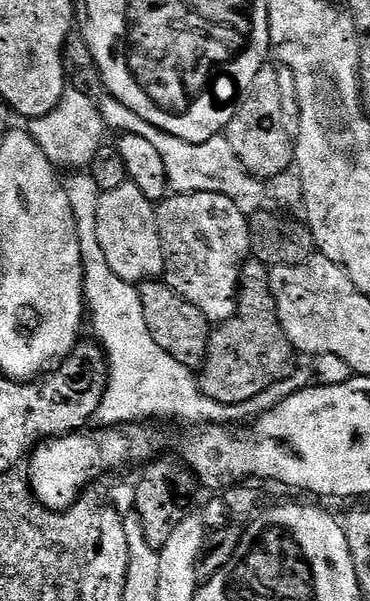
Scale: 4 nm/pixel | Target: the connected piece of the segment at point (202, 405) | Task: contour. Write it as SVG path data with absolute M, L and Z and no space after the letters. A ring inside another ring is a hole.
M72 172L69 178L63 179L64 191L66 196L70 200L70 212L74 212L74 224L76 225L76 231L78 232L78 248L82 252L82 272L84 273L84 304L86 307L87 317L90 319L90 326L92 322L92 330L95 341L98 343L101 350L104 352L104 357L108 360L108 383L104 389L104 395L102 396L102 402L98 404L96 409L95 421L99 423L101 427L112 428L117 424L132 424L137 420L144 420L147 414L169 414L172 418L177 418L180 422L192 422L188 424L232 424L235 423L236 414L238 414L237 407L227 406L226 404L218 404L218 400L210 400L210 396L206 396L200 390L200 383L197 375L193 373L191 369L182 364L178 364L178 360L174 360L174 356L170 356L170 352L166 352L162 348L158 348L158 344L154 341L154 336L150 336L150 328L146 328L146 316L142 316L142 300L140 299L139 289L133 283L122 280L122 276L117 276L114 272L114 268L110 268L109 262L106 261L106 252L102 252L102 244L98 244L98 204L100 203L101 190L92 179L88 172L82 172L82 174L76 174L80 172Z

